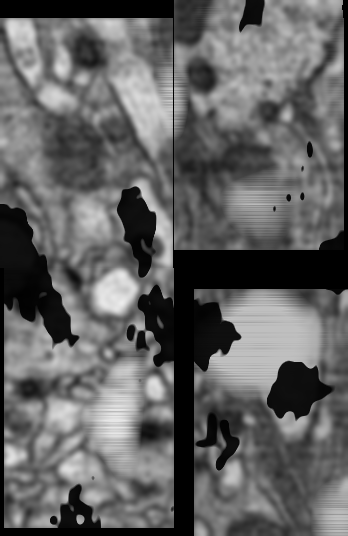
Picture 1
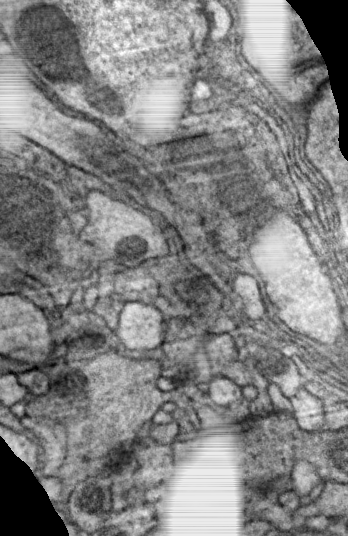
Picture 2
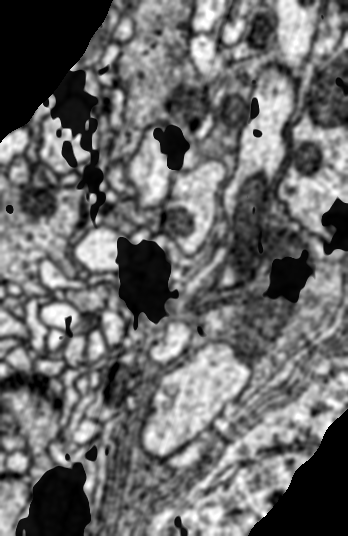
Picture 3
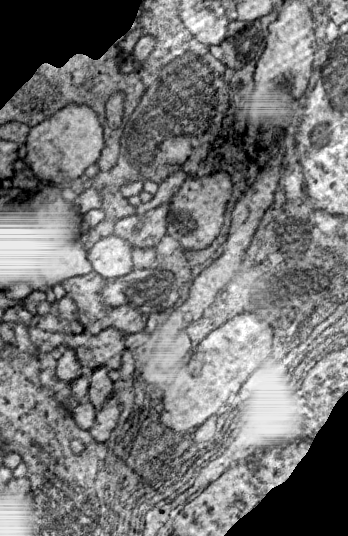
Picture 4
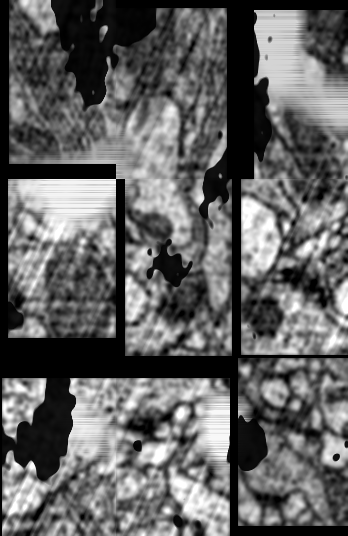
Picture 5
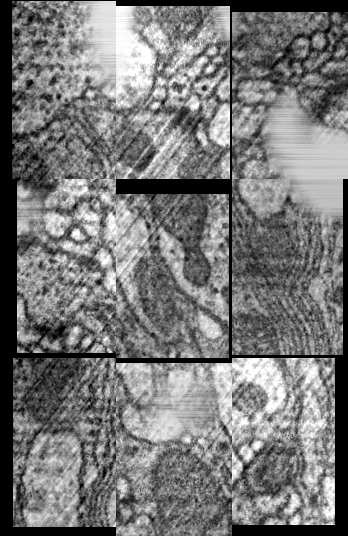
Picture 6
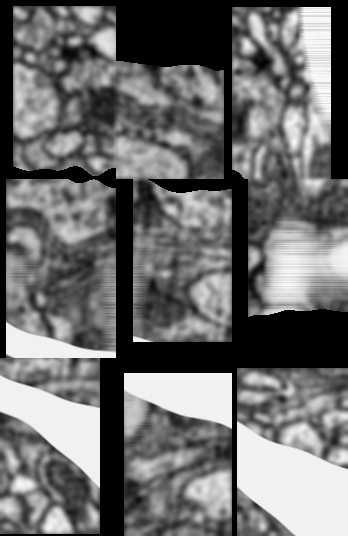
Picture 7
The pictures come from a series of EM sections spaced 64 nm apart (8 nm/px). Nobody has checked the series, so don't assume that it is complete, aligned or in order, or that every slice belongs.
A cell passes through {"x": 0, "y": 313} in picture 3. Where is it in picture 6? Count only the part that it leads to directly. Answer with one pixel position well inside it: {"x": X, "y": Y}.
{"x": 264, "y": 91}

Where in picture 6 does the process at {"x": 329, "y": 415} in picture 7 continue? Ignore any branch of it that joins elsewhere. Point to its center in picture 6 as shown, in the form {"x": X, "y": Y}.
{"x": 92, "y": 222}

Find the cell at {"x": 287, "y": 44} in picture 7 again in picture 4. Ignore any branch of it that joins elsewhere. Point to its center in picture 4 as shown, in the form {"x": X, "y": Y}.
{"x": 23, "y": 343}

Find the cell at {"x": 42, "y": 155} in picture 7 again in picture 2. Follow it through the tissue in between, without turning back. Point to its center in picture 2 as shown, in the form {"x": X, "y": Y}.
{"x": 0, "y": 365}

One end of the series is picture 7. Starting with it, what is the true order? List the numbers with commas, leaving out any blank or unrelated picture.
7, 4, 6, 5, 2, 1, 3

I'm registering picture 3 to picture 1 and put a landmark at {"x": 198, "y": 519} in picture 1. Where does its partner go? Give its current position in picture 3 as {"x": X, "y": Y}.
{"x": 29, "y": 447}

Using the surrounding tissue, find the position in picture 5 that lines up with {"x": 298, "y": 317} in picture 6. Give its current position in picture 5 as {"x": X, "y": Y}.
{"x": 79, "y": 126}

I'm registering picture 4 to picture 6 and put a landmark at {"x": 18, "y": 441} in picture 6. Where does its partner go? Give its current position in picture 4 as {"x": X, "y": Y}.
{"x": 220, "y": 312}

